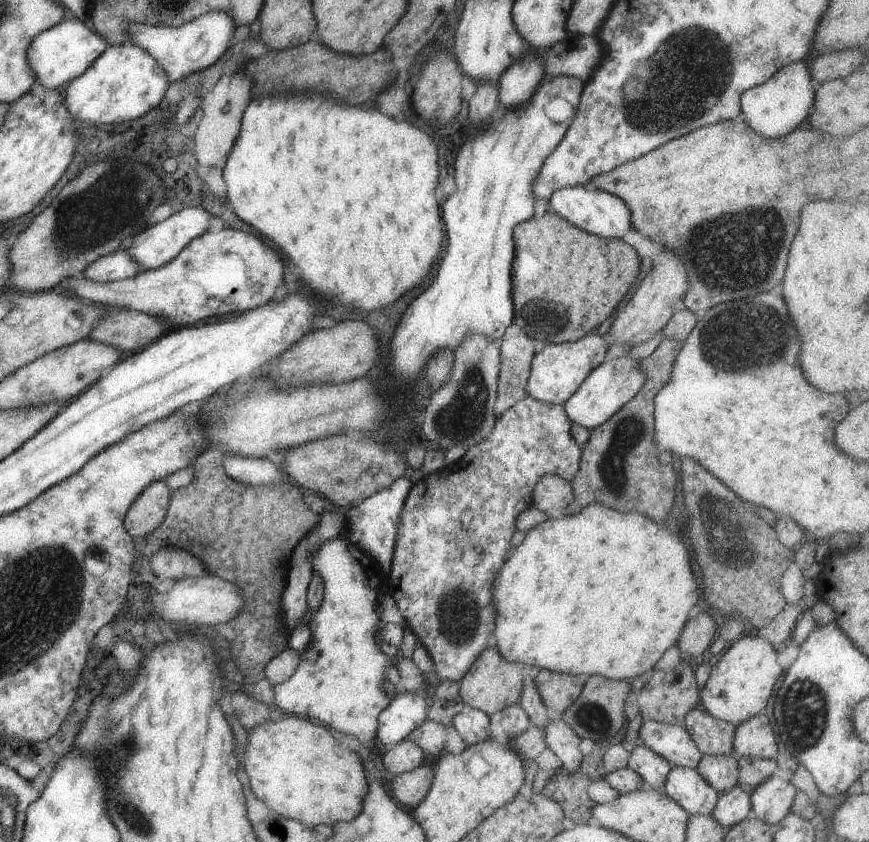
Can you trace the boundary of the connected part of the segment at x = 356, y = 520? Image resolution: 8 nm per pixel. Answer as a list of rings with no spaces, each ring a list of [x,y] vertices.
[[[407,480],[394,482],[391,486],[375,492],[366,500],[359,502],[359,505],[349,508],[344,514],[347,518],[347,528],[349,528],[347,539],[358,548],[361,548],[364,554],[369,557],[369,560],[373,560],[379,565],[384,578],[390,573],[395,538],[397,538],[399,512],[403,508],[403,502],[405,502],[412,486]]]

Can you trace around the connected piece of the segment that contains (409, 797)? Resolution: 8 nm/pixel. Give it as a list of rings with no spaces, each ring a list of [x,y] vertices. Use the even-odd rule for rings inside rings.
[[[417,766],[411,772],[397,774],[390,783],[392,797],[403,806],[415,808],[430,790],[434,770],[431,766]]]

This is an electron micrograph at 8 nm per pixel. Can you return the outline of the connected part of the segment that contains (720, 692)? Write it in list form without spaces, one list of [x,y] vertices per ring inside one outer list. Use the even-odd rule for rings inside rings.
[[[759,636],[737,638],[726,645],[726,650],[710,668],[705,684],[699,688],[699,706],[713,718],[736,727],[740,722],[763,712],[775,680],[781,674],[775,646]]]

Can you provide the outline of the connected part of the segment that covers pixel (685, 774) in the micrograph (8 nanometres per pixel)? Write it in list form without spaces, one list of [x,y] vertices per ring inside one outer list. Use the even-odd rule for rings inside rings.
[[[672,767],[661,792],[672,798],[689,815],[711,814],[718,794],[696,770]]]

